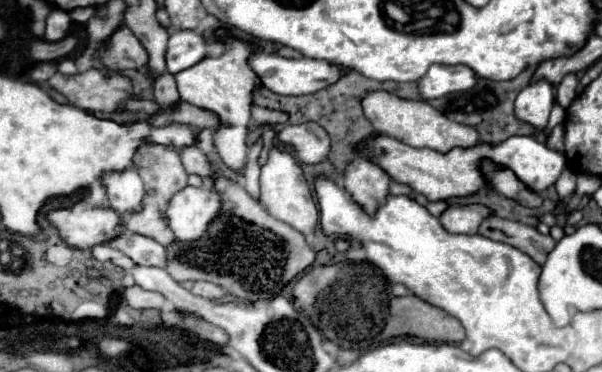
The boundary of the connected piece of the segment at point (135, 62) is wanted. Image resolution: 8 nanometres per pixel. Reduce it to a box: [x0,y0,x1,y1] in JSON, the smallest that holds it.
[101,24,147,70]

